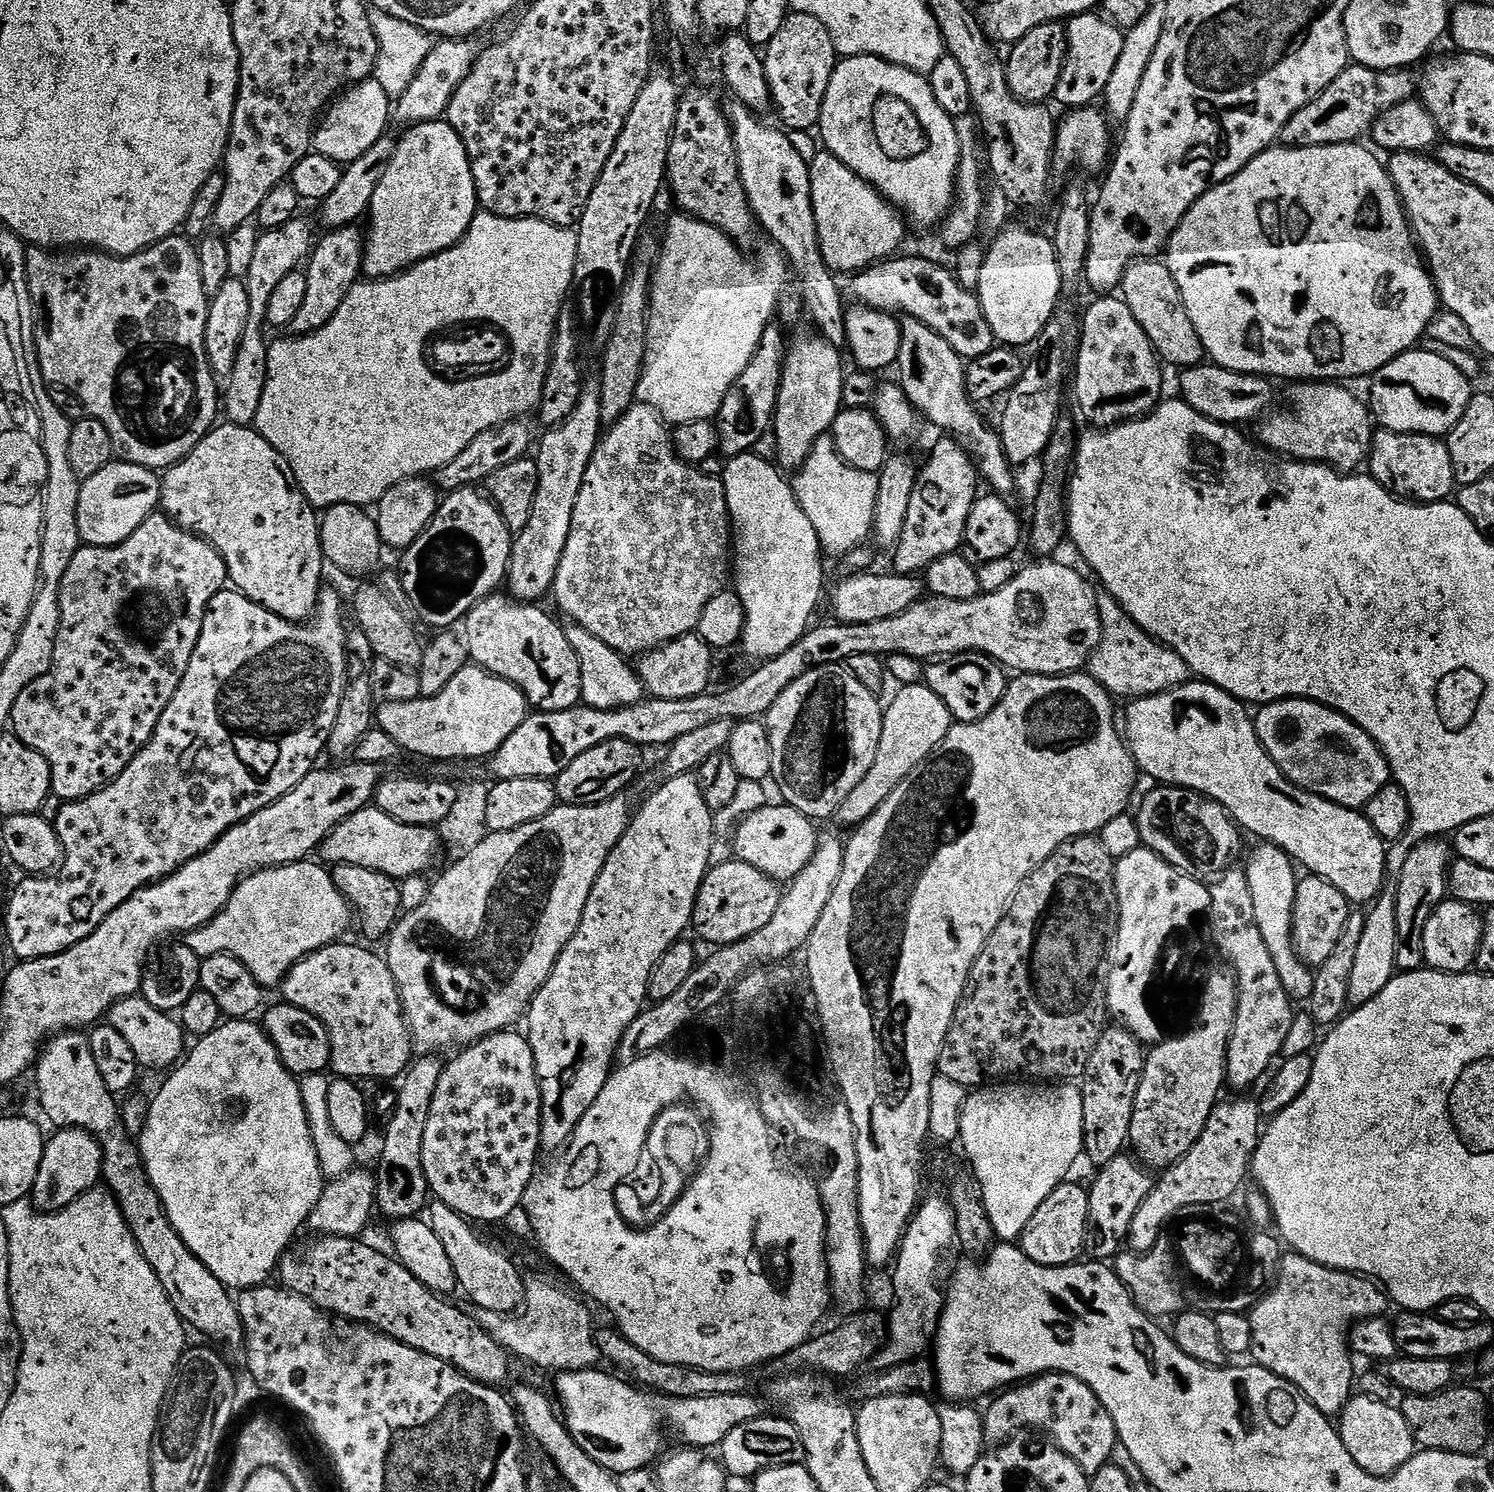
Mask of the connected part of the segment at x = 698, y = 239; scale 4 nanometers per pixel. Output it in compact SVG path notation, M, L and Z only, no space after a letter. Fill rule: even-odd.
M676 214L664 232L664 248L662 244L652 273L652 291L648 310L648 349L644 359L642 378L638 382L636 399L639 403L650 406L655 412L660 413L669 425L675 426L695 420L712 420L717 415L728 392L734 387L736 380L746 370L747 364L750 363L752 355L758 350L759 340L762 338L763 332L773 323L774 317L777 315L778 305L782 299L782 293L785 291L785 289L783 290L783 266L776 260L764 260L755 268L736 248L739 248L737 241L731 240L725 232L720 232L709 224L703 224L701 220L687 214Z

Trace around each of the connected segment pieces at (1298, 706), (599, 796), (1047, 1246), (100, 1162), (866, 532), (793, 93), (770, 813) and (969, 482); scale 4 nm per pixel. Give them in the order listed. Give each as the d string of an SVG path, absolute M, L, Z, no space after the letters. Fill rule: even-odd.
M1279 700L1273 704L1265 704L1255 713L1254 723L1256 733L1262 742L1262 746L1268 751L1268 756L1282 770L1282 774L1292 784L1304 788L1308 792L1313 792L1316 796L1326 798L1335 804L1346 804L1349 806L1366 806L1370 802L1370 798L1374 798L1374 794L1378 794L1380 788L1384 788L1390 783L1390 769L1388 760L1384 757L1384 753L1380 750L1380 745L1375 744L1370 737L1359 728L1354 722L1350 722L1341 712L1335 712L1333 708L1326 707L1325 704L1315 704L1313 700Z
M607 740L586 754L578 754L560 776L555 777L556 795L562 804L601 804L621 795L624 787L640 772L644 756L641 745L629 740Z
M1065 1182L1057 1186L1038 1206L1034 1218L1026 1222L1026 1230L1022 1230L1018 1247L1034 1262L1051 1268L1061 1268L1067 1264L1075 1264L1081 1259L1084 1250L1084 1234L1088 1225L1088 1193L1089 1189L1080 1184Z
M66 1128L49 1135L44 1145L42 1166L38 1166L38 1178L32 1187L30 1203L33 1208L42 1212L60 1212L70 1206L79 1196L85 1196L101 1183L104 1170L104 1152L100 1148L100 1141L82 1128Z
M831 435L820 437L812 447L811 454L791 477L790 483L798 498L798 506L806 510L806 518L810 518L814 525L825 557L843 558L861 547L867 541L864 539L869 539L879 481L877 473L863 472L847 464L838 454Z
M793 11L784 19L784 28L766 46L766 59L764 70L768 75L768 86L772 91L774 112L780 115L780 120L785 129L793 128L796 132L804 132L807 128L815 129L820 122L822 102L826 98L826 86L830 86L830 78L834 74L838 63L838 53L830 34L810 14Z
M776 802L773 808L758 808L736 824L734 856L735 859L754 866L754 870L762 870L762 874L772 880L791 882L800 871L806 869L806 864L814 857L817 835L817 825L810 817L799 812L797 808L789 808L783 802Z
M940 438L932 448L924 468L919 469L916 485L910 494L910 510L894 549L892 564L897 573L920 574L938 562L938 558L961 551L966 522L978 495L978 470L968 451L951 438Z

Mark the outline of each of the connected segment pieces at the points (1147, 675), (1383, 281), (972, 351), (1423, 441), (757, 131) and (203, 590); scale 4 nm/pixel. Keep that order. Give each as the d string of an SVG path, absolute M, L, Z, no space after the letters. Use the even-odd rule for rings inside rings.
M1111 598L1099 601L1100 644L1092 652L1087 671L1113 697L1156 696L1160 692L1168 692L1188 683L1190 673L1186 662L1172 648L1161 644L1155 636L1141 630L1135 622Z
M1357 142L1309 148L1267 148L1241 172L1226 182L1213 184L1206 194L1202 194L1202 198L1198 198L1198 202L1192 204L1192 209L1169 236L1166 263L1186 306L1186 314L1190 314L1190 322L1194 322L1194 330L1198 330L1198 338L1211 363L1226 370L1244 372L1247 376L1277 376L1287 382L1352 382L1348 380L1355 376L1371 377L1382 366L1419 345L1416 343L1422 340L1428 324L1437 316L1441 307L1440 297L1436 295L1432 273L1428 271L1414 239L1412 226L1404 212L1404 203L1400 201L1385 161L1380 161L1381 157L1371 147L1368 149L1364 146Z
M894 256L885 261L879 261L853 275L850 286L850 292L856 299L853 301L860 303L863 307L878 309L889 314L900 314L900 311L903 311L903 315L922 322L936 334L941 335L953 347L954 352L965 361L971 362L982 357L983 354L992 352L996 346L996 339L990 329L990 324L986 321L979 295L971 289L961 286L951 269L946 270L938 263L918 256L898 257Z
M1380 430L1373 435L1372 450L1366 461L1373 480L1383 484L1393 496L1407 498L1421 504L1439 504L1447 501L1454 492L1456 475L1452 473L1452 463L1448 445L1443 439L1431 436L1417 438L1411 432L1389 432Z
M739 101L730 102L725 105L725 116L732 127L740 177L748 204L759 227L763 231L765 229L788 254L800 284L798 295L803 309L812 318L817 333L834 349L841 351L848 345L845 328L846 304L842 302L837 277L821 258L812 202L811 167L785 131L766 126Z
M163 514L148 516L146 522L142 522L142 526L134 530L134 534L130 534L130 538L115 544L112 548L82 546L74 554L62 578L58 593L60 629L58 638L54 642L52 665L46 674L42 674L42 678L30 682L30 686L26 686L22 694L18 694L18 702L14 702L14 710L10 717L10 728L16 737L26 746L38 750L42 758L46 758L52 775L52 796L58 798L57 801L84 800L88 796L93 796L95 792L101 792L106 785L117 780L122 770L126 770L126 766L130 766L133 758L148 745L149 738L158 726L158 718L162 718L162 710L166 710L170 698L174 698L186 674L186 666L190 666L190 658L194 654L194 646L198 646L198 638L202 634L202 622L206 618L210 602L214 594L225 591L228 583L228 567L216 547L205 542L201 536L195 536L193 532L179 528L174 521Z

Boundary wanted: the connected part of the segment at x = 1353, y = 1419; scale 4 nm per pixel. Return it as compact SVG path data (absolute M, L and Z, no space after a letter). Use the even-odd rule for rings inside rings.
M1353 1395L1338 1417L1338 1431L1346 1450L1350 1450L1350 1458L1372 1476L1394 1475L1418 1451L1401 1409L1395 1403L1378 1401L1374 1397Z

